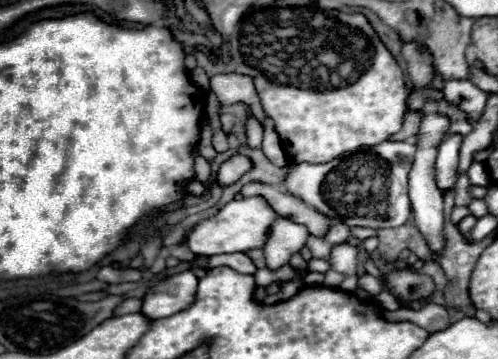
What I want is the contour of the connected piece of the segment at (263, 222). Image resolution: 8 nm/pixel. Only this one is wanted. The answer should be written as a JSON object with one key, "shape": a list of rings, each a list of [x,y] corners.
{"shape":[[[242,198],[228,202],[222,210],[214,216],[200,220],[184,238],[186,246],[196,256],[214,256],[224,252],[238,252],[238,250],[252,250],[266,244],[266,230],[272,226],[276,218],[274,210],[262,202],[262,198]]]}

